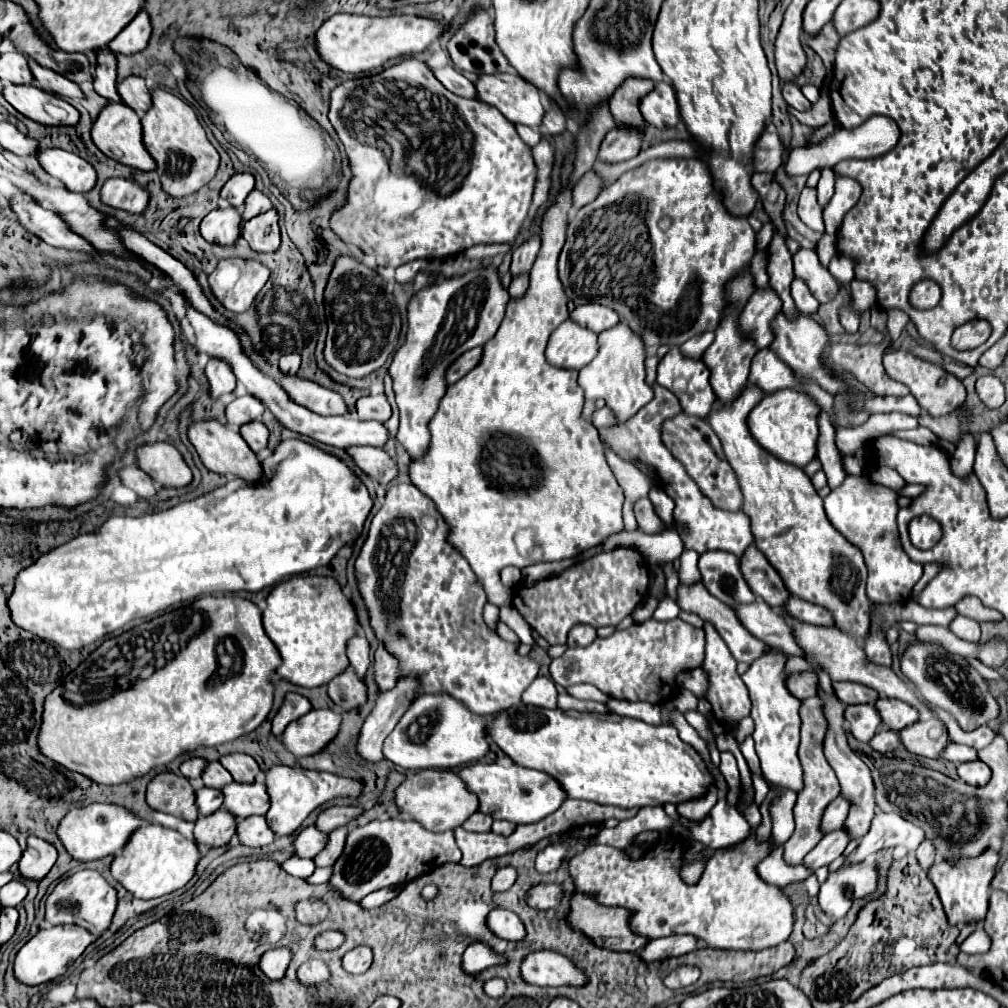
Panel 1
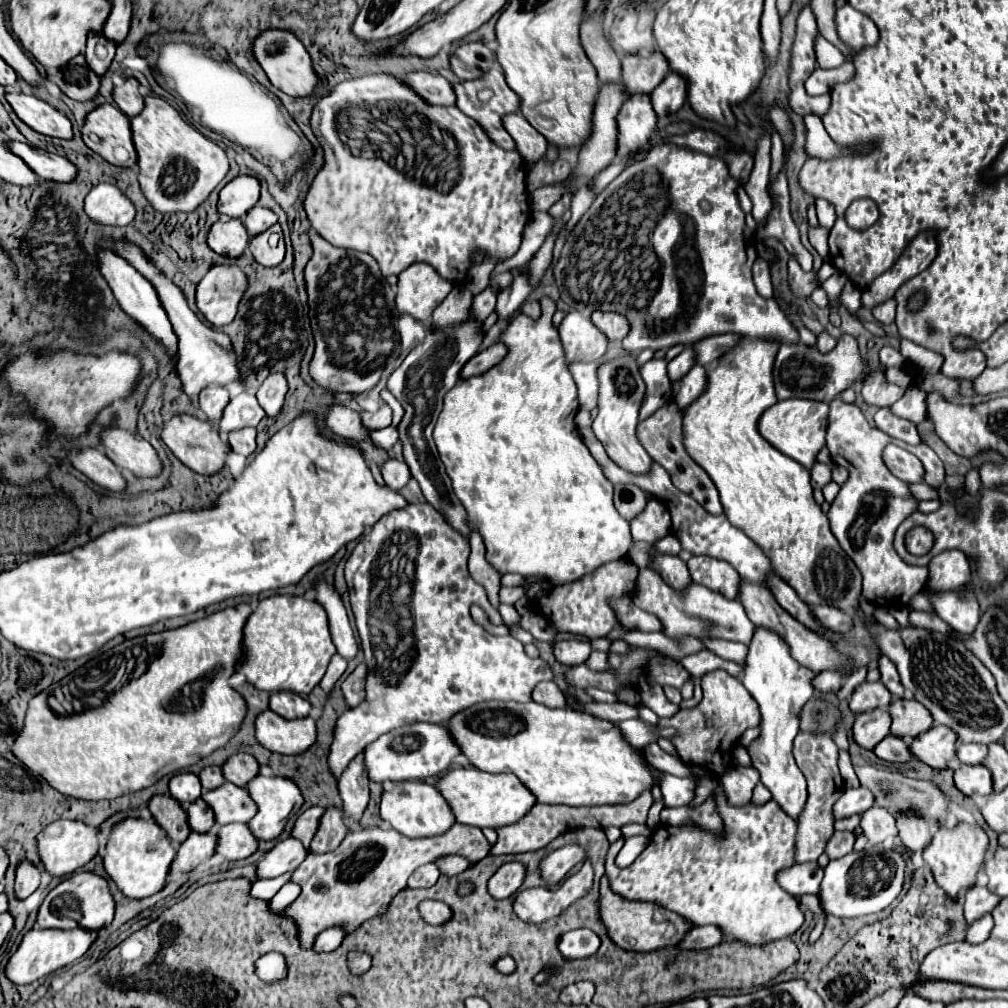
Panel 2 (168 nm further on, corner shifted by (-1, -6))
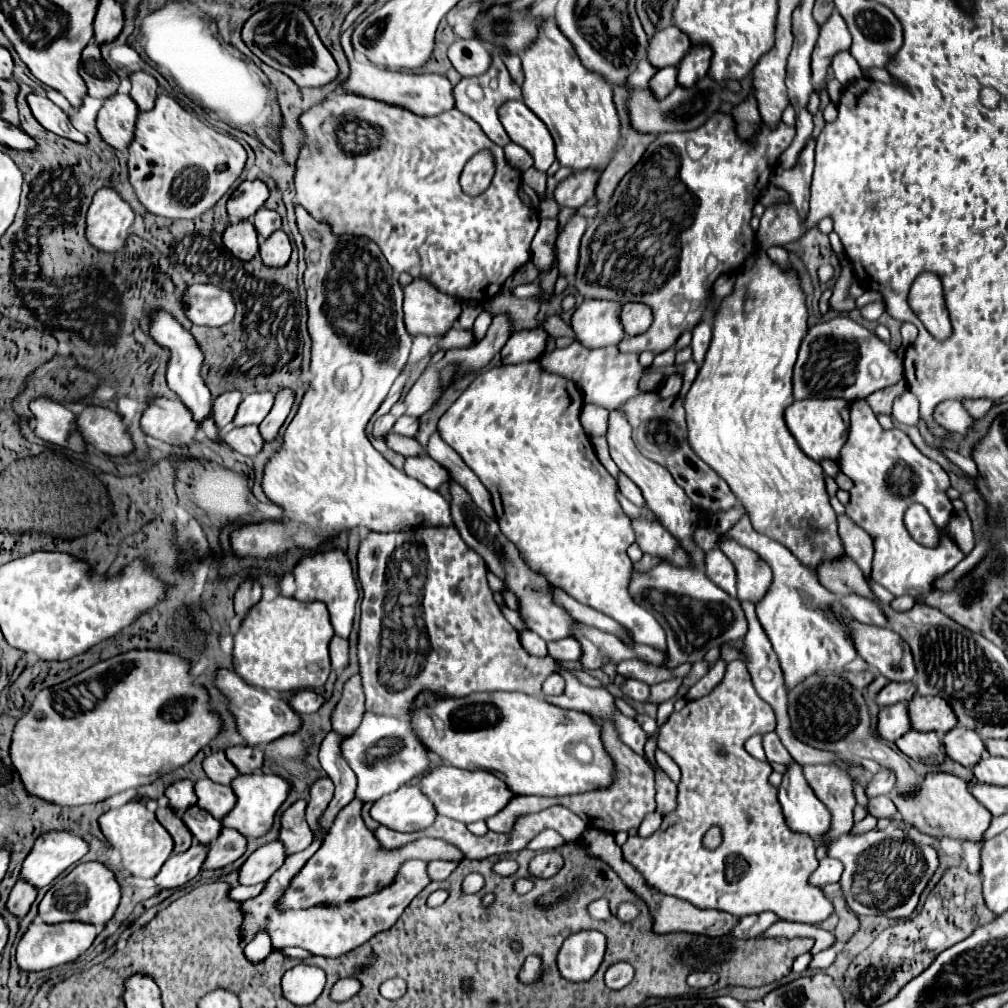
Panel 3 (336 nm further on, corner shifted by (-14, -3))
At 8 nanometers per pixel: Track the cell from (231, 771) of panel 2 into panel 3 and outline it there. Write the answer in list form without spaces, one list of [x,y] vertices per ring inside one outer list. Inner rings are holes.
[[[250,745],[246,747],[230,747],[226,751],[226,757],[238,767],[240,773],[254,773],[262,767],[262,751],[254,749]]]

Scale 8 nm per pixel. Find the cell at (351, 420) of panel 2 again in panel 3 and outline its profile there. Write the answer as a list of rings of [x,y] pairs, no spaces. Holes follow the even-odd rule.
[[[388,433],[388,435],[384,437],[384,441],[386,441],[386,445],[388,445],[392,451],[396,451],[396,453],[400,453],[400,455],[404,455],[404,457],[414,457],[414,455],[422,455],[422,453],[424,453],[424,449],[420,447],[420,443],[418,443],[416,439],[412,439],[412,437]]]

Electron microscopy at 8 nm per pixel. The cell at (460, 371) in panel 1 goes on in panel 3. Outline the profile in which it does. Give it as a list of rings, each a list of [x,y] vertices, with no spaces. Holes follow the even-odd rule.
[[[542,327],[514,331],[510,335],[508,343],[504,345],[504,349],[500,351],[502,363],[516,365],[516,363],[524,363],[524,361],[536,359],[544,351],[546,339],[548,339],[548,333]]]

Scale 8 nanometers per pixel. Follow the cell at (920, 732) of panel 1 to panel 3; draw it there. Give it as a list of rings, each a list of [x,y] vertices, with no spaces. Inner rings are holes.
[[[954,727],[950,729],[944,737],[942,737],[942,745],[944,745],[944,753],[964,765],[964,767],[974,767],[982,753],[984,753],[984,743],[982,739],[970,731],[970,729],[960,729],[960,727]]]

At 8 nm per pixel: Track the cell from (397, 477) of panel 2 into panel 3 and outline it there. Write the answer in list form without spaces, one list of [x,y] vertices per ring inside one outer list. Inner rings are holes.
[[[416,455],[416,457],[408,457],[406,465],[404,465],[404,473],[408,477],[418,479],[422,485],[426,485],[428,489],[438,489],[446,479],[446,471],[444,467],[440,467],[430,455]]]

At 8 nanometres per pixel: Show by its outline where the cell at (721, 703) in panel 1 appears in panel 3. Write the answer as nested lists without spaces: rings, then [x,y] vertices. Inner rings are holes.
[[[738,659],[728,663],[724,679],[712,689],[710,695],[688,701],[682,711],[674,711],[660,725],[658,747],[666,751],[682,769],[678,807],[676,811],[664,815],[664,821],[654,835],[646,839],[638,835],[628,837],[628,841],[622,845],[622,853],[650,887],[658,889],[660,893],[684,899],[700,909],[718,909],[738,917],[772,911],[774,915],[780,915],[782,921],[818,925],[832,913],[832,903],[822,893],[822,889],[808,883],[810,873],[818,867],[814,841],[810,835],[798,835],[786,825],[782,807],[776,797],[778,791],[768,783],[772,767],[750,757],[744,749],[746,739],[758,733],[768,733],[774,727],[774,711],[754,691],[744,661]],[[710,827],[722,829],[722,845],[716,849],[708,849],[702,843]]]

